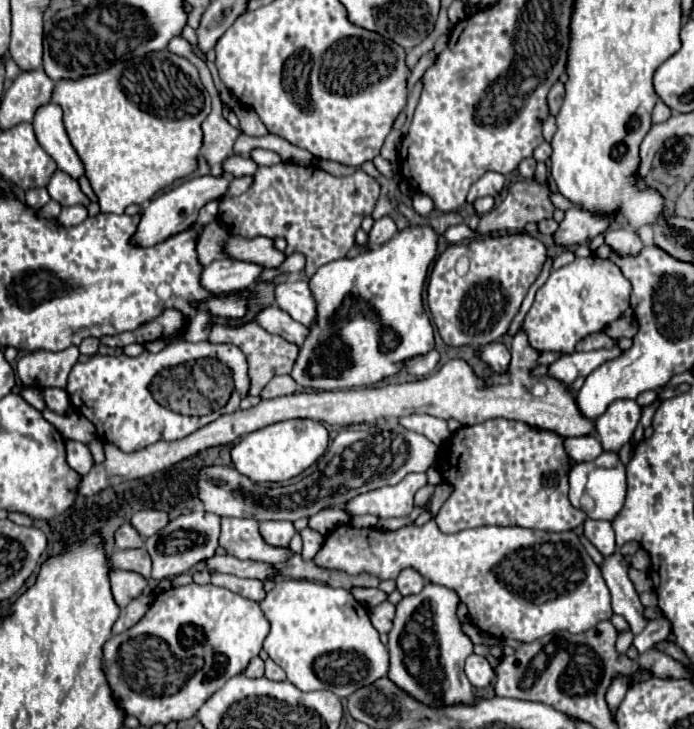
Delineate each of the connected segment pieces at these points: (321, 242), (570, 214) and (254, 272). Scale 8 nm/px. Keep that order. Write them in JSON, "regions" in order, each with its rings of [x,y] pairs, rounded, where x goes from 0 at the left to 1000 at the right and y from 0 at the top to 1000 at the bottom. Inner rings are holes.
{"regions":[[[[399,224],[390,229],[373,229],[365,240],[362,257],[333,273],[318,273],[313,300],[327,309],[333,320],[350,325],[411,325],[414,350],[419,344],[439,347],[442,380],[483,358],[494,355],[512,336],[512,320],[526,295],[535,295],[546,273],[546,251],[540,243],[512,235],[500,243],[483,243],[460,229],[434,229],[425,224]]],[[[823,284],[814,289],[814,300],[805,306],[797,331],[805,339],[826,339],[860,325],[863,320],[872,320],[880,306],[883,298],[860,298],[834,284]]],[[[313,355],[293,369],[287,385],[293,388],[295,399],[304,399],[304,405],[316,405],[339,396],[356,396],[376,377],[376,372],[379,366],[367,361]]]]}

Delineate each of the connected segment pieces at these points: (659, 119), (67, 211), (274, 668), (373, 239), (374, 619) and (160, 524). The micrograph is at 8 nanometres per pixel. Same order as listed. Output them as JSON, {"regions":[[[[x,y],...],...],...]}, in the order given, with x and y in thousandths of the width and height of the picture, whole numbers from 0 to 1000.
{"regions":[[[[947,139],[944,150],[941,150],[941,169],[955,169],[964,160],[967,160],[967,150],[955,139]]],[[[105,281],[105,284],[91,284],[85,292],[85,306],[91,306],[91,311],[105,311],[114,309],[125,300],[125,284],[120,281]]],[[[390,904],[382,907],[382,929],[390,934],[411,934],[411,920]]],[[[549,298],[537,306],[537,314],[532,317],[532,333],[535,333],[535,339],[546,339],[546,336],[558,333],[569,320],[572,320],[572,311],[569,311],[566,300]]],[[[552,824],[549,830],[543,830],[540,835],[535,835],[532,841],[537,860],[546,868],[561,868],[563,857],[566,857],[566,846],[569,846],[569,830],[563,830],[561,824]]],[[[209,698],[209,701],[197,701],[189,709],[189,720],[197,726],[197,731],[203,737],[218,737],[226,728],[232,728],[238,720],[244,717],[244,706],[238,701],[226,701],[226,698]]]]}

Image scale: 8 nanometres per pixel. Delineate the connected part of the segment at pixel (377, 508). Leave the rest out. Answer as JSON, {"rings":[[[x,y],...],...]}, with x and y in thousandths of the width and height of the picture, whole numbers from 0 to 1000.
{"rings":[[[592,649],[572,665],[546,668],[540,674],[529,674],[506,684],[497,693],[503,706],[543,706],[549,712],[558,709],[586,709],[595,701],[595,679],[615,663],[612,649]]]}

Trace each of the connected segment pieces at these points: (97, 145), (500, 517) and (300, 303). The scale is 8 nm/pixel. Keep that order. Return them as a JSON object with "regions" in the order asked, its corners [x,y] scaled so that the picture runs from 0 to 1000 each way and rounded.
{"regions":[[[[241,67],[226,70],[226,73],[215,73],[215,75],[203,78],[203,81],[166,86],[154,97],[143,97],[137,103],[122,103],[120,108],[85,108],[79,114],[79,130],[73,130],[73,139],[91,150],[91,169],[94,169],[97,185],[99,185],[102,199],[108,202],[108,207],[114,210],[114,215],[117,215],[117,221],[122,226],[125,246],[128,246],[137,267],[143,270],[146,292],[177,292],[183,281],[192,281],[192,278],[203,281],[203,278],[215,276],[226,262],[232,262],[235,257],[246,254],[252,246],[261,246],[261,243],[278,237],[281,229],[284,229],[284,210],[287,210],[290,196],[293,196],[290,169],[295,166],[295,160],[304,152],[304,130],[293,119],[293,114],[287,108],[287,100],[284,100],[284,92],[272,81],[258,78],[258,75],[252,75],[252,73],[241,70]]],[[[705,575],[690,583],[664,586],[633,619],[630,641],[644,663],[656,668],[653,679],[630,704],[630,720],[638,731],[659,731],[667,726],[719,720],[719,723],[759,723],[777,728],[823,728],[843,715],[843,704],[820,690],[817,649],[823,632],[811,616],[811,602],[803,594],[771,591],[751,578]]],[[[428,383],[402,388],[396,394],[396,413],[408,427],[414,427],[425,440],[437,443],[439,449],[445,449],[454,440],[457,416],[445,399],[442,385]]]]}

